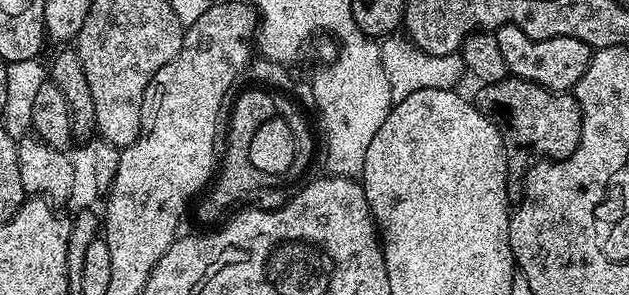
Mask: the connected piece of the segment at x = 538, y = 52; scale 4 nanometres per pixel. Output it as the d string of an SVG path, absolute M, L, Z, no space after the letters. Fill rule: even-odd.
M503 25L495 32L503 61L507 61L509 75L518 79L530 79L549 91L568 92L587 73L587 65L593 57L594 48L588 47L575 37L532 39L515 25Z

